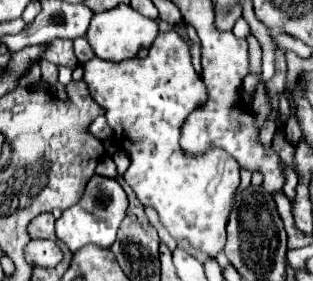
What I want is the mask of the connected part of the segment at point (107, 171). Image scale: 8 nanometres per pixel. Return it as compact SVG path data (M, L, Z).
M109 156L105 157L106 158L102 158L99 161L95 169L95 173L105 177L115 178L117 176L116 165L111 157Z

